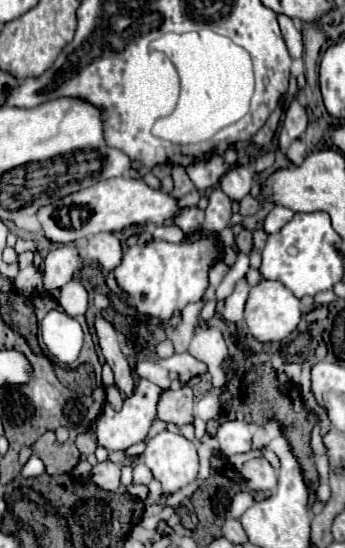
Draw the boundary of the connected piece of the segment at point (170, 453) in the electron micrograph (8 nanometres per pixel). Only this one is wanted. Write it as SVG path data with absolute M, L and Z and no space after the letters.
M161 431L145 447L145 465L161 483L165 493L175 493L193 483L199 473L195 443L179 433Z

